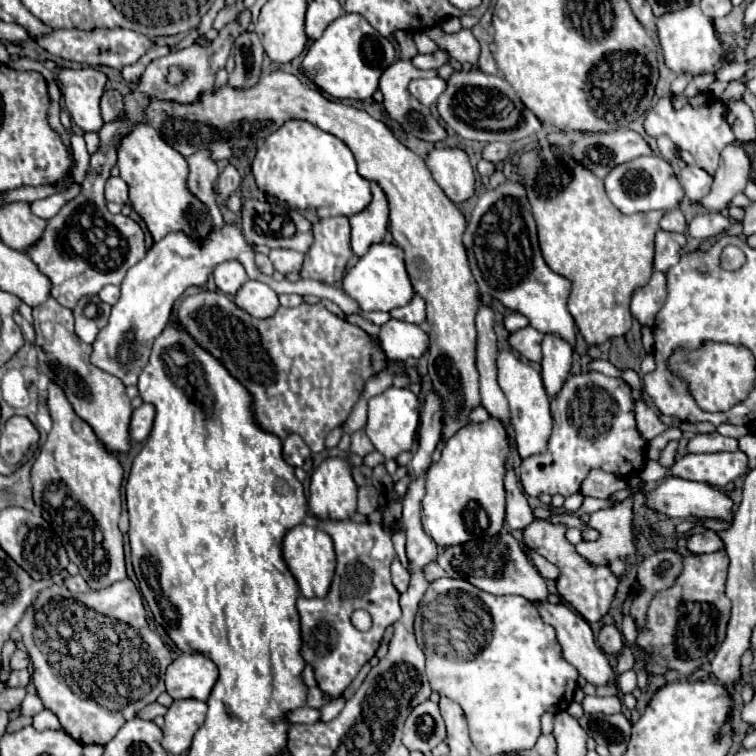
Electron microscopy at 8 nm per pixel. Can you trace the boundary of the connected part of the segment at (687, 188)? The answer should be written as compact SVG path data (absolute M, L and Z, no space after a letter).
M686 166L680 172L678 180L684 188L684 194L692 202L700 202L710 192L710 186L712 186L712 176L708 172L704 172L702 168L692 168L692 166Z

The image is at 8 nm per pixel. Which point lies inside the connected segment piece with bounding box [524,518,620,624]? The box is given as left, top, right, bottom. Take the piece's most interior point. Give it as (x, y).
(589, 588)

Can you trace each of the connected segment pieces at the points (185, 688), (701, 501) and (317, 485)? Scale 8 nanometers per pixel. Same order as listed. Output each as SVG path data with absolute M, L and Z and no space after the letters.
M200 652L180 654L166 670L166 692L174 698L206 700L218 680L216 664Z
M668 476L662 480L662 484L654 490L654 494L650 494L648 498L648 506L670 516L670 518L714 518L714 520L722 520L732 524L734 522L734 502L728 494L724 494L722 490L704 484L704 482L692 482L692 480L684 480L678 476Z
M326 458L310 478L308 506L316 520L348 520L356 514L358 488L344 458Z

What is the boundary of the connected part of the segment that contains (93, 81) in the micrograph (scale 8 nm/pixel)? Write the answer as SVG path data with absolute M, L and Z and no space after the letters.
M44 60L42 64L60 82L60 90L62 90L62 96L72 120L84 132L98 132L104 124L98 104L108 80L106 74L94 68L60 66L54 60Z

